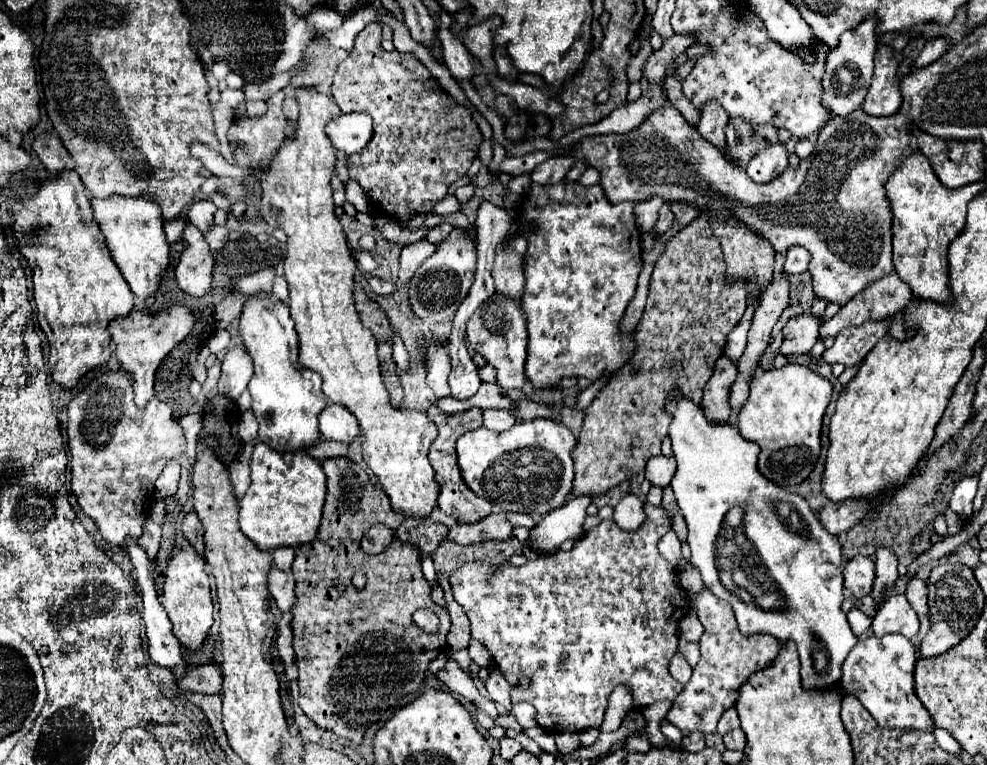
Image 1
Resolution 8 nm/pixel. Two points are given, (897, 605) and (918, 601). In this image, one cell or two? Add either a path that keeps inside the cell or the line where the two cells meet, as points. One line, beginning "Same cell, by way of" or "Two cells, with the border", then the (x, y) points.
Two cells, with the border (905, 594), (920, 621), (919, 632), (912, 640)

